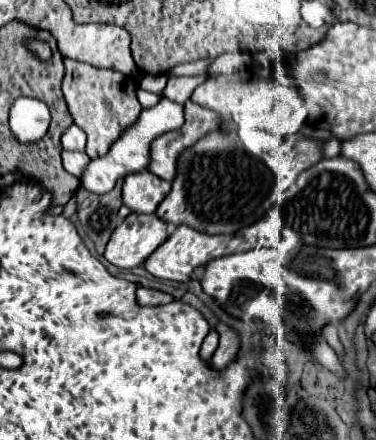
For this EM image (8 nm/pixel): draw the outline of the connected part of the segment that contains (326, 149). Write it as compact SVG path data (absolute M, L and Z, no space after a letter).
M329 139L329 141L323 141L323 157L329 159L329 157L337 157L341 153L341 141L339 139Z

